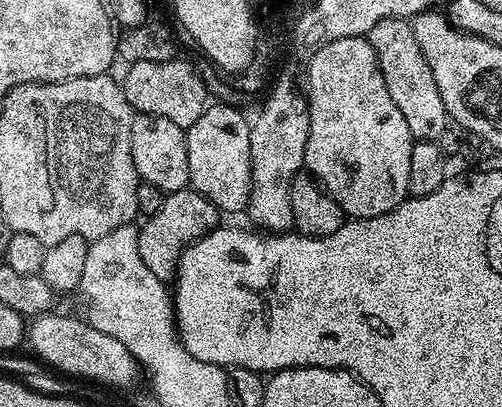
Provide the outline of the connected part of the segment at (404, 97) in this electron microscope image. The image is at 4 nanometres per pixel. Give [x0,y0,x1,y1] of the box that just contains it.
[365,18,449,142]

